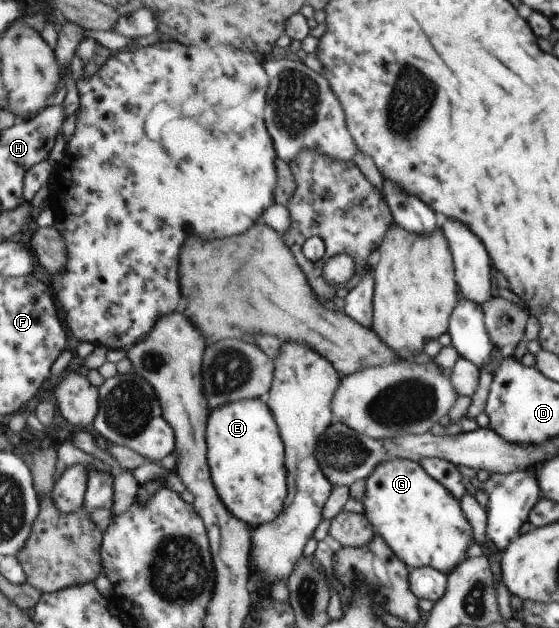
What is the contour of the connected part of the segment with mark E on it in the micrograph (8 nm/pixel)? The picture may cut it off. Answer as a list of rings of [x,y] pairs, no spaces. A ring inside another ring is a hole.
[[[264,399],[241,400],[210,411],[206,440],[212,479],[227,510],[252,528],[275,520],[285,498],[283,443]]]

